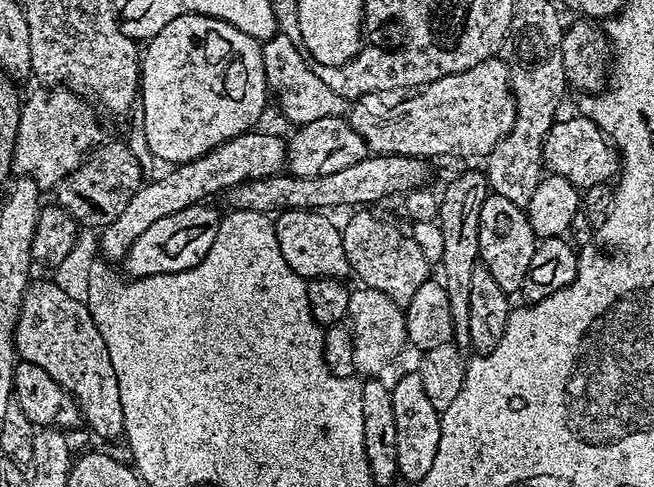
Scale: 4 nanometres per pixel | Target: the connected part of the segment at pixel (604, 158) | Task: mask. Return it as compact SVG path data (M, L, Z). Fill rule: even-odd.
M577 114L573 120L563 120L552 125L544 140L544 168L553 176L561 176L578 190L608 184L617 173L618 158L605 133L582 114Z

